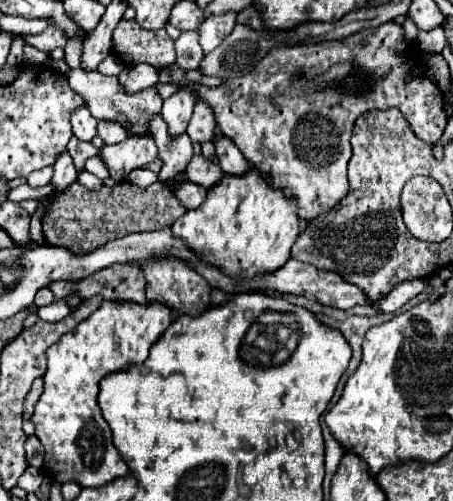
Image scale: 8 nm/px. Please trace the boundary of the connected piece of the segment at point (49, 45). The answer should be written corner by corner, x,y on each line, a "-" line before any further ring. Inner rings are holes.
48,26
42,34
38,36
24,36
26,44
32,44
38,50
44,52
52,52
54,48
64,48
66,46
66,34
62,34
62,30
58,30
58,26

